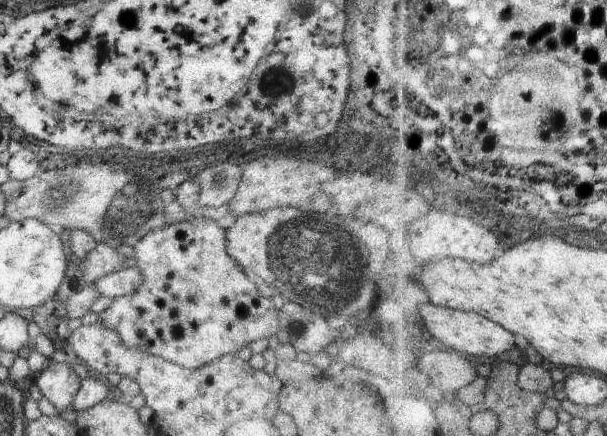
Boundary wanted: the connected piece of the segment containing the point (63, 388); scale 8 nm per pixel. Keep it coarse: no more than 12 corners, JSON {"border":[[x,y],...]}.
{"border":[[49,359],[33,383],[59,412],[71,409],[76,373]]}

